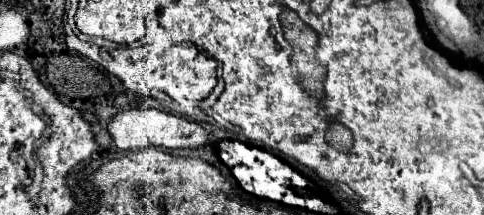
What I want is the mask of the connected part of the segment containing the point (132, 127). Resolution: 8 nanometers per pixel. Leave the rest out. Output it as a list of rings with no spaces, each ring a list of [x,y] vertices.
[[[134,108],[128,112],[116,114],[110,124],[108,132],[114,138],[116,150],[140,150],[148,146],[162,146],[162,148],[204,148],[210,144],[210,132],[202,128],[198,122],[188,118],[156,110],[156,108]]]

